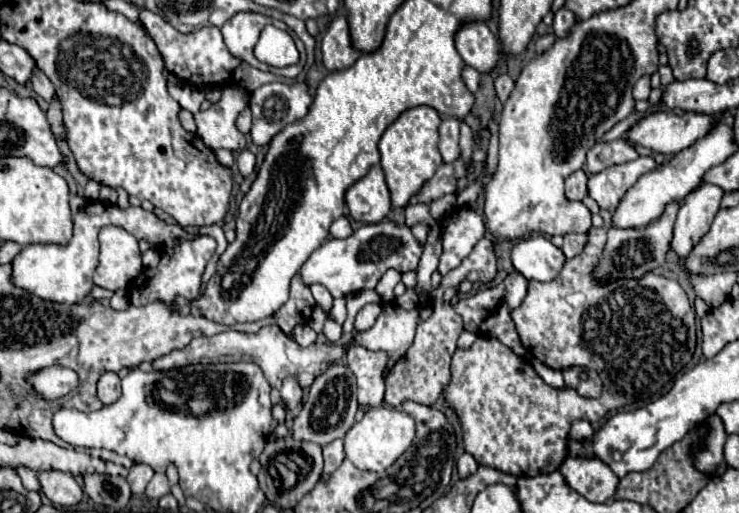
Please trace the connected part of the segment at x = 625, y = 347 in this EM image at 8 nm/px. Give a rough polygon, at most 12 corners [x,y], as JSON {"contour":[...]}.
{"contour":[[607,231],[511,317],[559,371],[603,377],[607,411],[691,361],[695,311],[655,273],[597,287]]}

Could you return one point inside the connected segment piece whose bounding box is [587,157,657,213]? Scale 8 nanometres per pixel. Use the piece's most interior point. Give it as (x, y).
(607, 187)

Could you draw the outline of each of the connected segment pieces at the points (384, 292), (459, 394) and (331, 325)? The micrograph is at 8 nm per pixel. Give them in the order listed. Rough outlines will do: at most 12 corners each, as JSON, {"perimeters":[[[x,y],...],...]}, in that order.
{"perimeters":[[[395,269],[379,279],[375,291],[383,305],[395,301],[393,289],[401,281]],[[493,337],[457,349],[445,403],[465,451],[515,477],[553,473],[581,397]],[[327,319],[323,335],[327,341],[337,343],[343,335],[341,325]]]}

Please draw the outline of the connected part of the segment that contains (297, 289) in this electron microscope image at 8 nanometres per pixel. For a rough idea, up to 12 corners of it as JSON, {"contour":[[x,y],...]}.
{"contour":[[301,275],[291,281],[291,295],[271,317],[249,323],[243,331],[257,331],[275,323],[283,333],[307,323],[315,309],[311,289]]}

